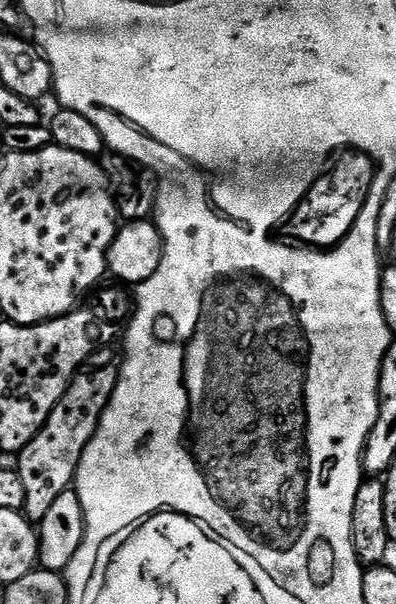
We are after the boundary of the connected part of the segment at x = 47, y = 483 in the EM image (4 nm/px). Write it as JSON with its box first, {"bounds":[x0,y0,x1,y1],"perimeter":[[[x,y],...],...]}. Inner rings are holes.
{"bounds":[16,364,119,522],"perimeter":[[[116,364],[93,369],[90,373],[85,372],[78,372],[73,378],[63,399],[55,403],[47,423],[43,423],[35,439],[31,439],[31,443],[27,443],[27,447],[23,447],[17,454],[16,472],[23,483],[25,500],[23,512],[28,521],[41,522],[43,515],[47,515],[48,509],[55,504],[55,499],[70,492],[71,486],[77,480],[79,459],[97,430],[101,412],[107,407],[117,386],[119,369]]]}

